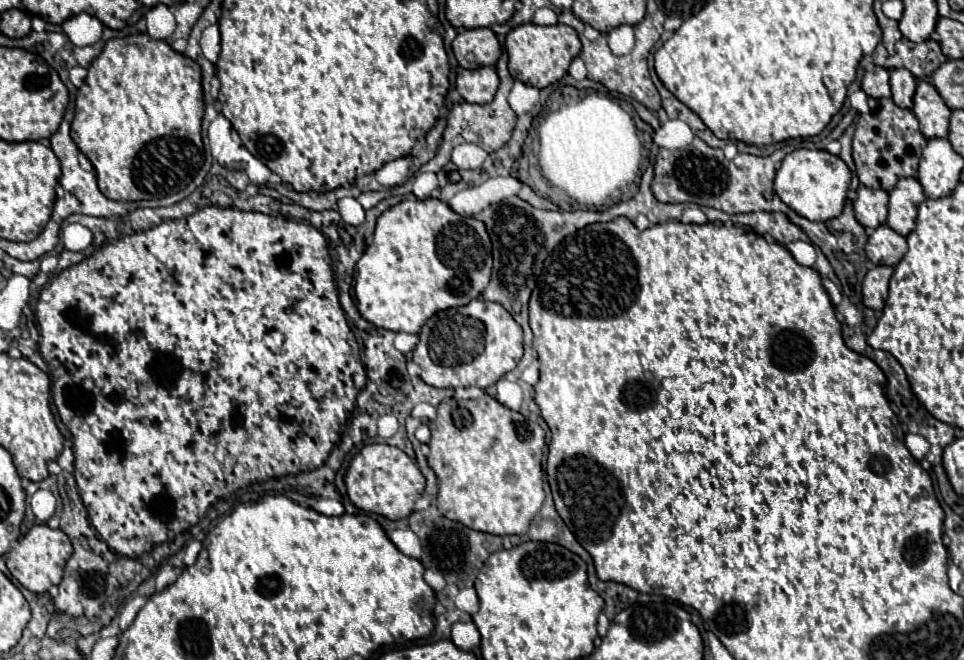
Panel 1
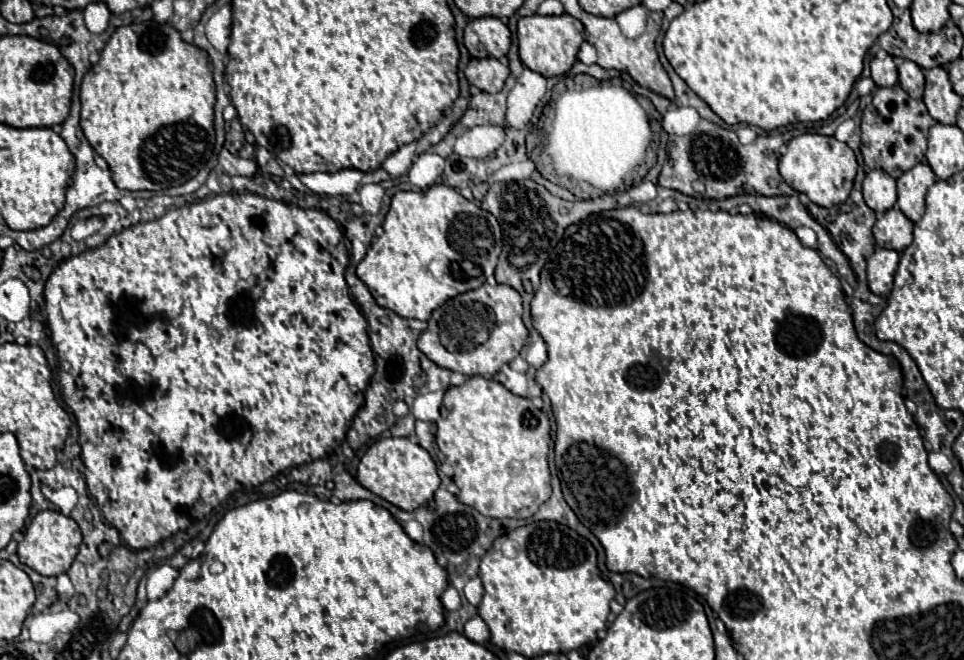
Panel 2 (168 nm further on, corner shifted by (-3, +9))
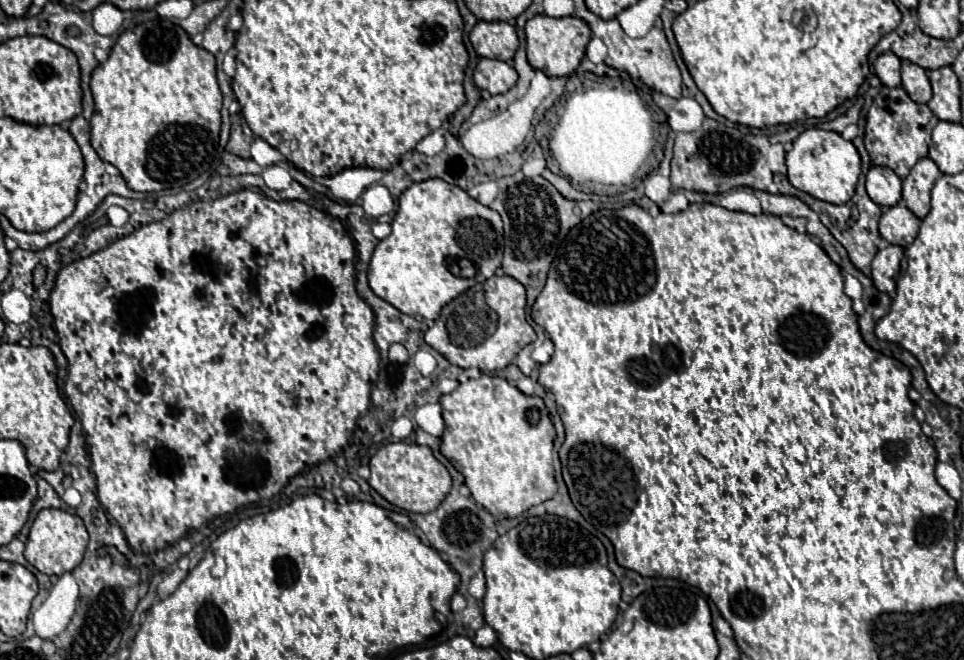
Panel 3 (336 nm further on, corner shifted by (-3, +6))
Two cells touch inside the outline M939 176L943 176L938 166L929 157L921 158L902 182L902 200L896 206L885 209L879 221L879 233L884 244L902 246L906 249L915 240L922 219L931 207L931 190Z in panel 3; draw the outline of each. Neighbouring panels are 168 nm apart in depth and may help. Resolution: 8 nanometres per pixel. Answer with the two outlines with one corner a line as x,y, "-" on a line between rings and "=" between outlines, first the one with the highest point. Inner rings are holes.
929,157
921,158
902,182
902,201
906,208
922,219
931,207
931,190
939,176
943,176
938,166
=
901,200
896,206
885,209
879,221
879,233
884,244
906,249
915,240
921,220
916,218

